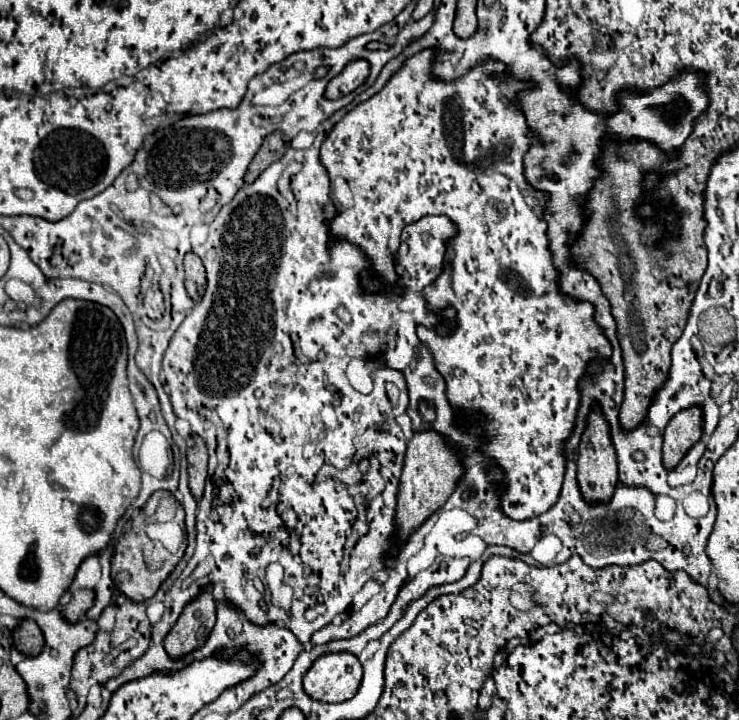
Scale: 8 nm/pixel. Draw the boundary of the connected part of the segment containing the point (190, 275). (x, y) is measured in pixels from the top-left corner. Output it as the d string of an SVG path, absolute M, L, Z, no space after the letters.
M195 253L185 255L185 289L193 301L199 301L205 293L205 267Z

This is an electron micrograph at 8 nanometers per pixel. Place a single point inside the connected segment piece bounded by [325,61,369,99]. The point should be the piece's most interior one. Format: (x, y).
(355, 73)

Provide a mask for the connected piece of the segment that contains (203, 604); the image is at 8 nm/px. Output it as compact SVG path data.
M207 587L193 603L185 607L181 619L165 637L165 651L171 659L179 659L205 645L215 625L215 599Z

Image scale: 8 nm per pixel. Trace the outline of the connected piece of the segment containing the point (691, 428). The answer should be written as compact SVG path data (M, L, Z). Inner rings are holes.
M689 407L677 413L663 431L663 465L665 469L675 469L685 453L703 435L703 409Z

